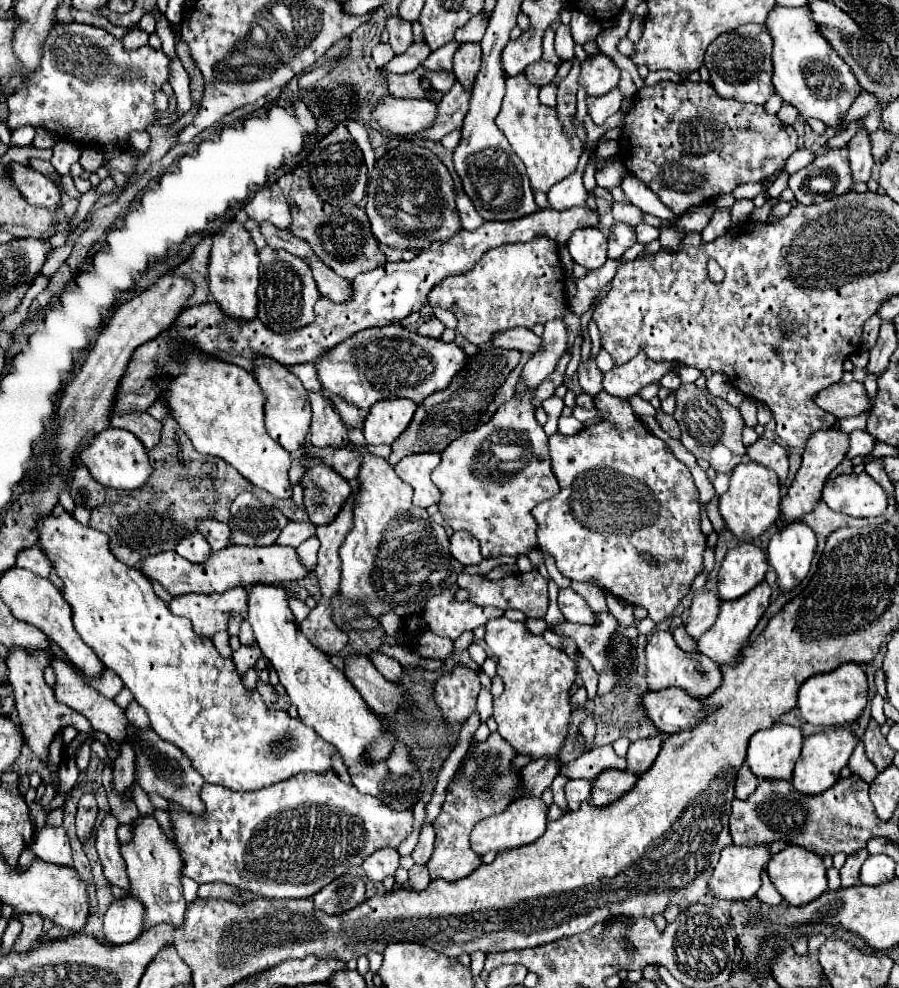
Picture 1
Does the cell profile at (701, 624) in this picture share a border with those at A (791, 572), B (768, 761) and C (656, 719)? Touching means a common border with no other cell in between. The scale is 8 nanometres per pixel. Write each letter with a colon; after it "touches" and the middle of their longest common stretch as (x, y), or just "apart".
A: apart
B: apart
C: apart

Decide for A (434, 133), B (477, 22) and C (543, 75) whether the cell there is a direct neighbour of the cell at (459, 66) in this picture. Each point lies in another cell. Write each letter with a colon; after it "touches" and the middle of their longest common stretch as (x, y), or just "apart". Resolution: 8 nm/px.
A: touches (463, 84)
B: touches (469, 41)
C: apart

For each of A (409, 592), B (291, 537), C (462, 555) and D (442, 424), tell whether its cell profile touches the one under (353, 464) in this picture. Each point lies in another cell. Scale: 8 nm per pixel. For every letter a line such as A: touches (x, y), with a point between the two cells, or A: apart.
A: touches (360, 460)
B: apart
C: apart
D: apart

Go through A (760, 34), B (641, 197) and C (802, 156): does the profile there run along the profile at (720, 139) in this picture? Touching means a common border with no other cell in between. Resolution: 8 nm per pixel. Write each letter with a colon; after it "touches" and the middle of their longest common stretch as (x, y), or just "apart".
A: touches (733, 98)
B: touches (644, 184)
C: touches (788, 158)

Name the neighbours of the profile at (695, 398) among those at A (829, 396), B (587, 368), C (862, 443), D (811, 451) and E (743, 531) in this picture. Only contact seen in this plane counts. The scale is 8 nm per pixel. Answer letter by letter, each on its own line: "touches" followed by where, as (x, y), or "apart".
A: apart
B: apart
C: apart
D: apart
E: touches (736, 466)

